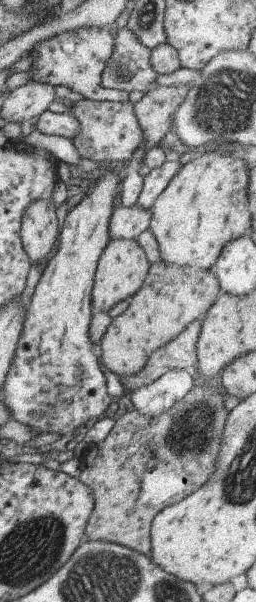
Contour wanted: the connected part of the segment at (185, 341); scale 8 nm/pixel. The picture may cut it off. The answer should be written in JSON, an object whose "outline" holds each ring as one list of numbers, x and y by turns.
{"outline":[[193,320,181,334,177,334,169,344,154,350,145,361,139,373,128,377,119,377,124,393,155,382,162,374,171,369,188,370,196,366,196,344,199,334,199,320]]}

